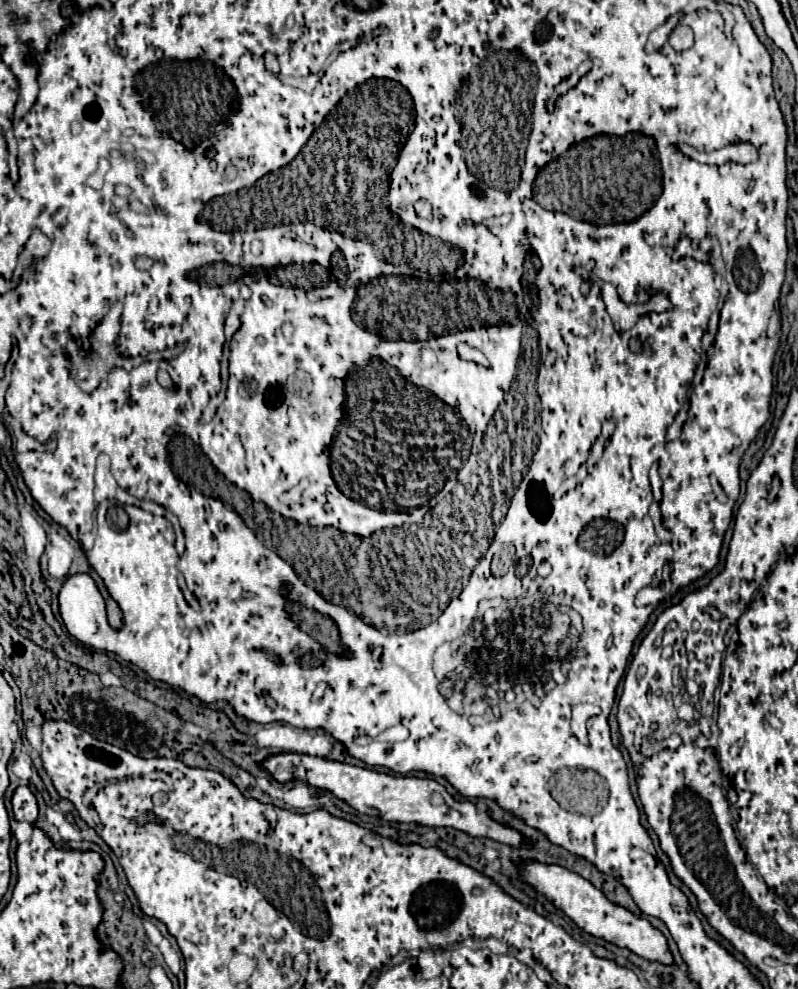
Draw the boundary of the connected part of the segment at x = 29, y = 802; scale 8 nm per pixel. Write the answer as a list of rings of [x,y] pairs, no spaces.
[[[18,787],[14,791],[12,809],[18,821],[28,821],[28,817],[32,817],[32,823],[38,823],[38,801],[30,787]]]

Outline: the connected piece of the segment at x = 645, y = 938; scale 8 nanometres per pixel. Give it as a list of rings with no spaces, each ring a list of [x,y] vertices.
[[[524,863],[522,865],[522,879],[536,887],[538,893],[546,895],[556,907],[560,907],[580,929],[586,933],[600,937],[608,943],[614,943],[618,947],[630,949],[632,953],[648,959],[648,961],[658,961],[664,965],[672,965],[672,953],[668,947],[666,937],[662,931],[658,931],[648,919],[634,915],[626,907],[620,907],[612,901],[606,899],[606,895],[596,889],[590,881],[580,877],[578,873],[572,873],[564,867],[558,865],[542,865],[542,863]]]

